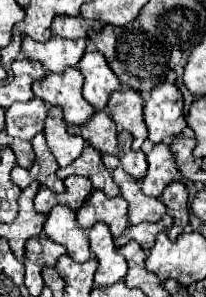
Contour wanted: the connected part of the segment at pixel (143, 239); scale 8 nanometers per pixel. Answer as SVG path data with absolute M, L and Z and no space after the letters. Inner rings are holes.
M159 220L155 224L153 222L141 222L141 224L135 224L135 226L127 226L125 232L119 238L115 238L115 246L125 246L129 240L135 240L143 250L149 250L155 242L155 236L159 232L163 232L165 228L167 226L165 226L163 220Z

